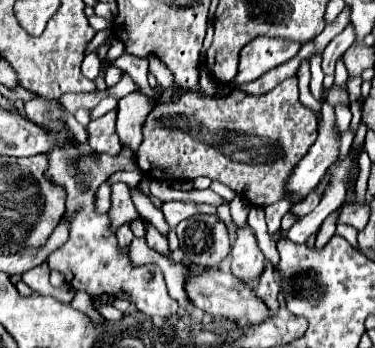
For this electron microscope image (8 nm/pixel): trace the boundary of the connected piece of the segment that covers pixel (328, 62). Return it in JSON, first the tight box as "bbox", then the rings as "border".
{"bbox":[321,25,355,73],"border":[[[349,25],[343,33],[339,33],[323,51],[323,61],[321,61],[321,69],[323,73],[333,73],[335,71],[335,61],[337,57],[341,57],[355,41],[355,33],[353,33],[353,27]]]}

